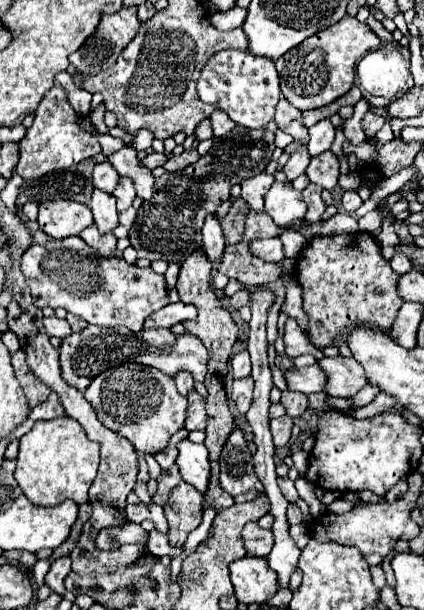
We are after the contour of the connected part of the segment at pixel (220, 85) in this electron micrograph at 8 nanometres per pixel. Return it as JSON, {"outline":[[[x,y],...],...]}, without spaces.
{"outline":[[[226,49],[210,57],[202,69],[196,89],[202,101],[214,103],[218,109],[226,111],[230,119],[246,129],[262,129],[268,121],[272,121],[280,99],[278,71],[274,61],[262,61],[262,57],[250,57],[250,53],[236,49]]]}

